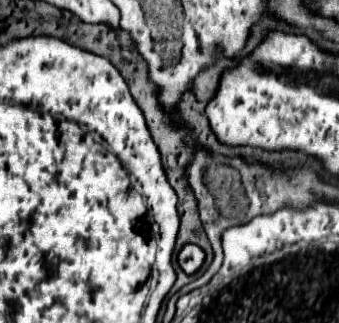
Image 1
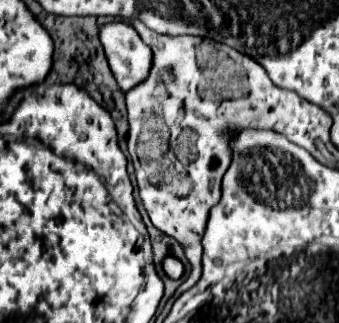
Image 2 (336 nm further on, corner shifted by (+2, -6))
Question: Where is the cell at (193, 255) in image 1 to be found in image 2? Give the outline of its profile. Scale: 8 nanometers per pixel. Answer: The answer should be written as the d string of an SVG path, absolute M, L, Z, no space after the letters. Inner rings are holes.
M174 256L164 258L162 268L164 268L166 276L168 276L168 278L174 278L174 280L178 280L178 278L184 274L184 264L182 264L178 258L174 258Z

